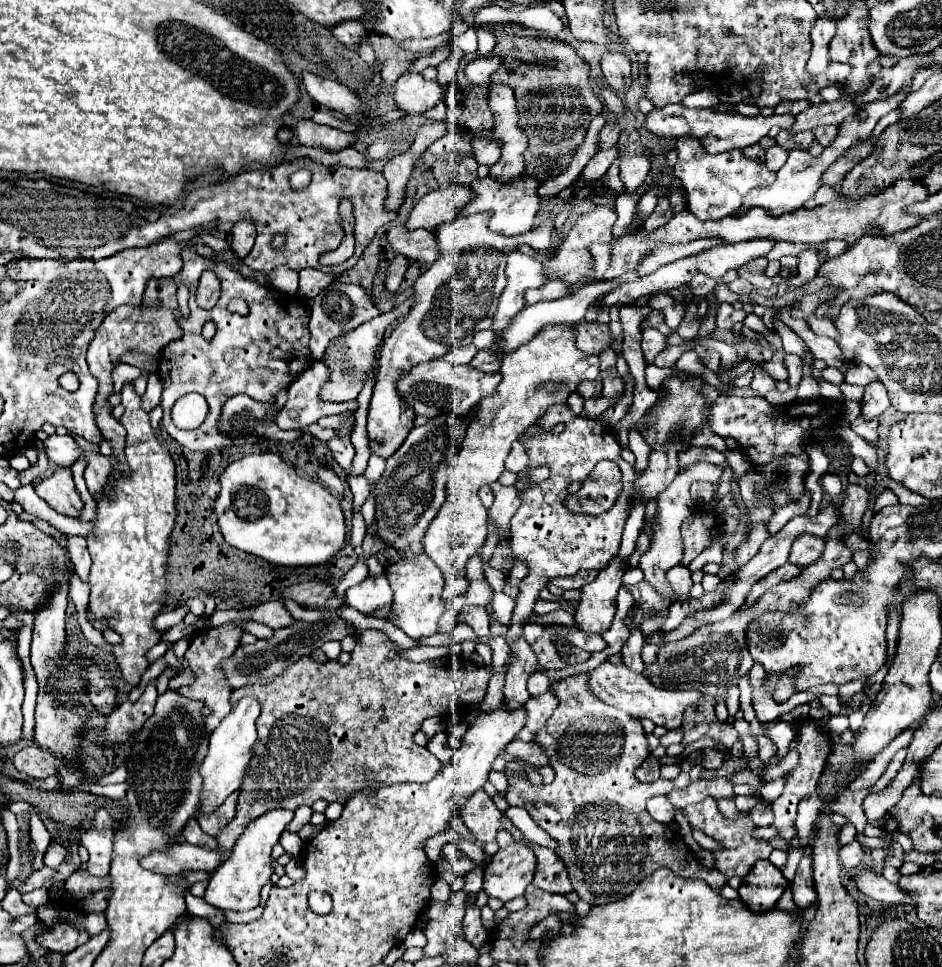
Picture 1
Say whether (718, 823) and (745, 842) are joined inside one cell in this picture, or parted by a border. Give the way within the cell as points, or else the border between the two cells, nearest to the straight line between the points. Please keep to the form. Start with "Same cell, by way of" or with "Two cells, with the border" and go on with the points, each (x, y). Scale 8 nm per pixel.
Same cell, by way of (746, 837)

